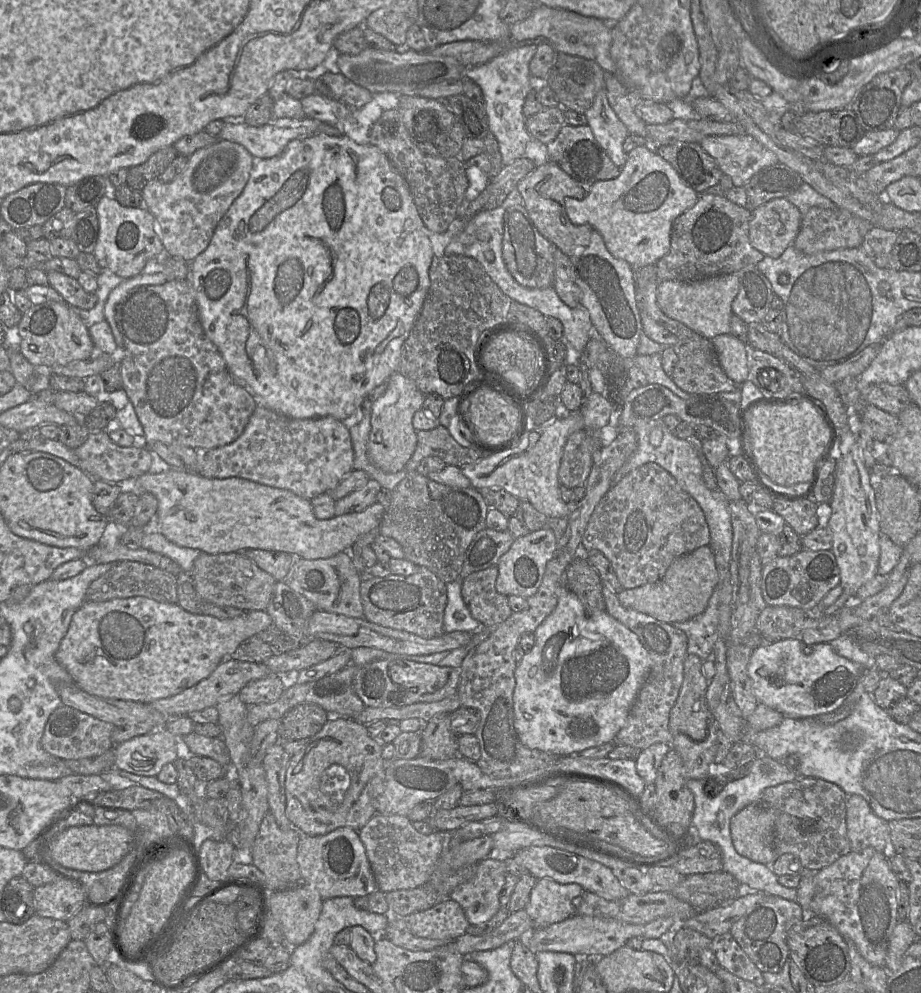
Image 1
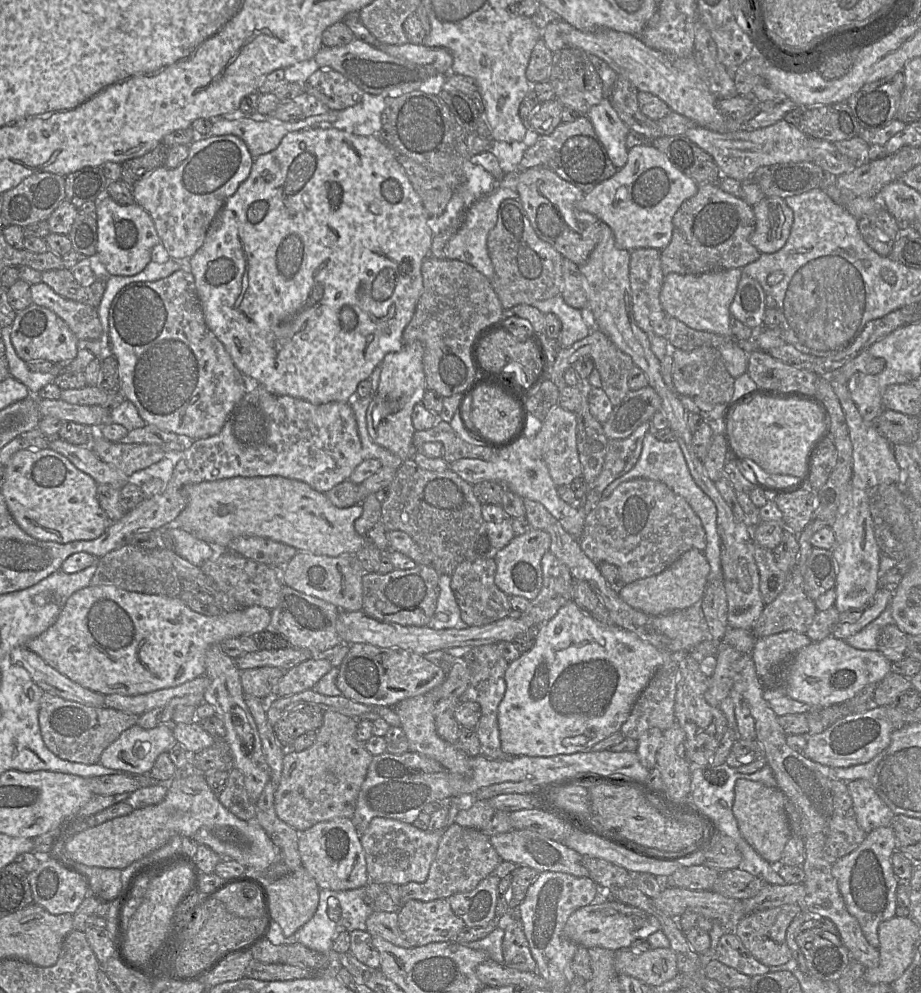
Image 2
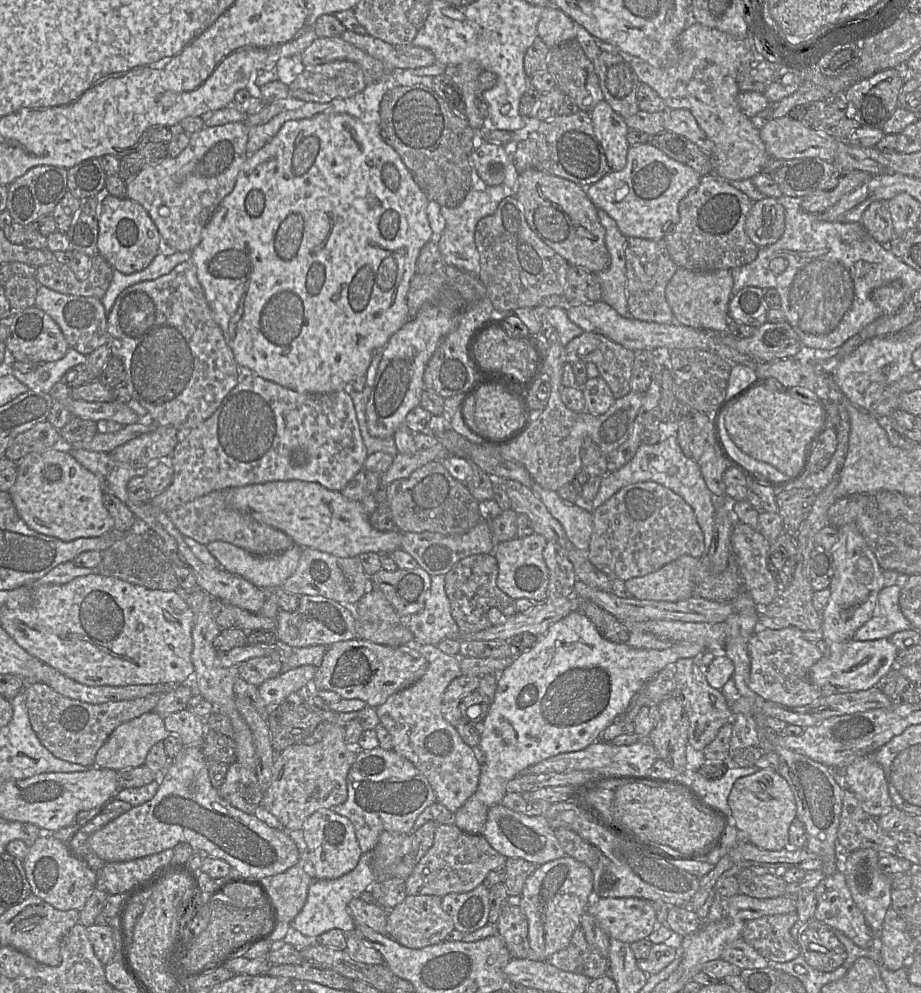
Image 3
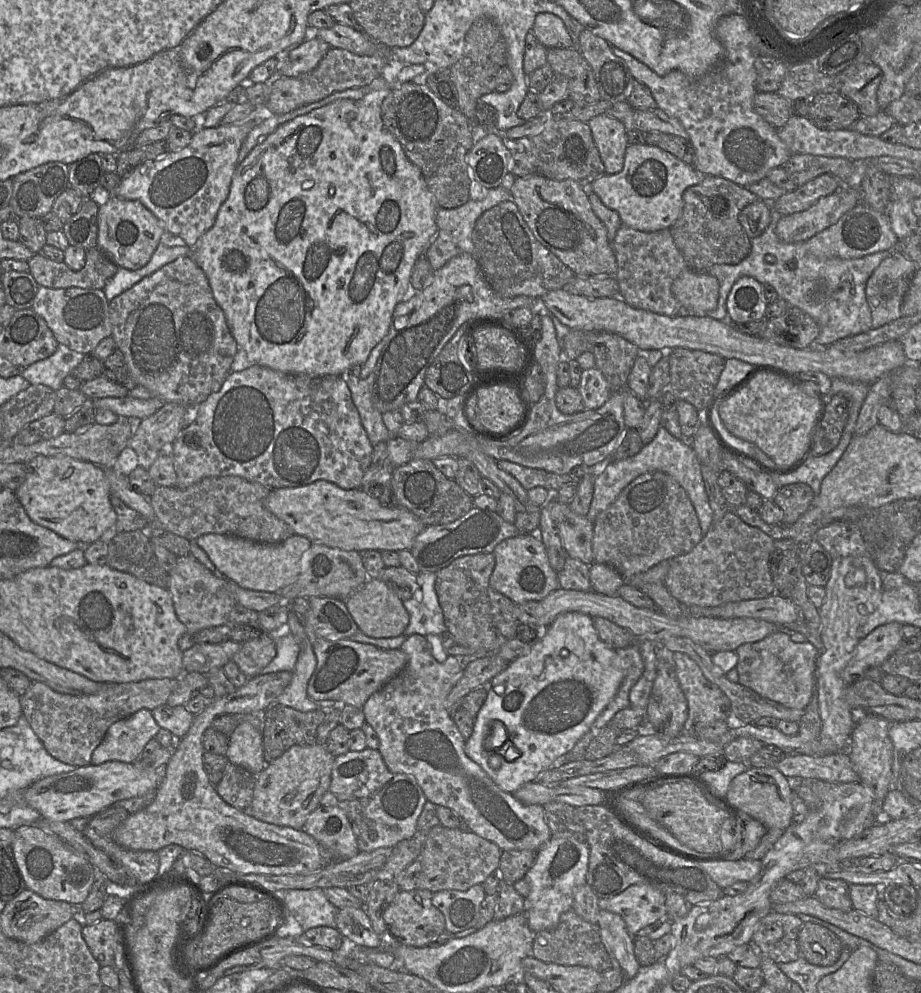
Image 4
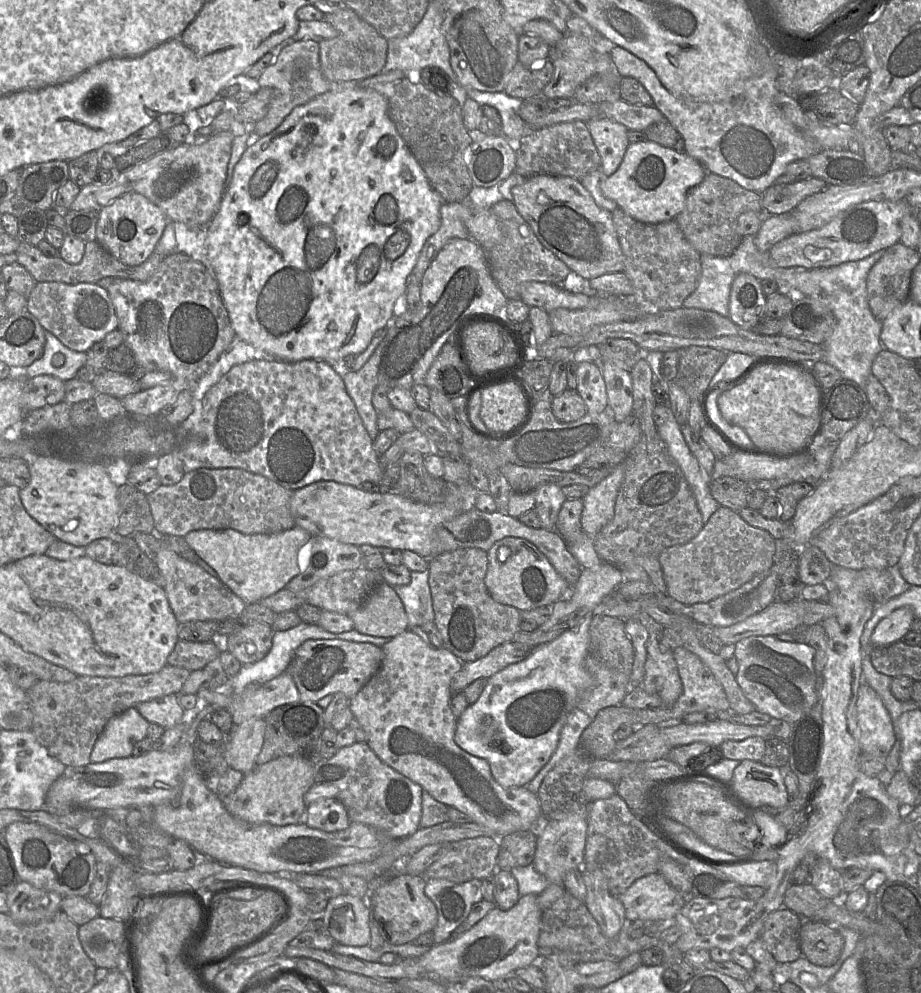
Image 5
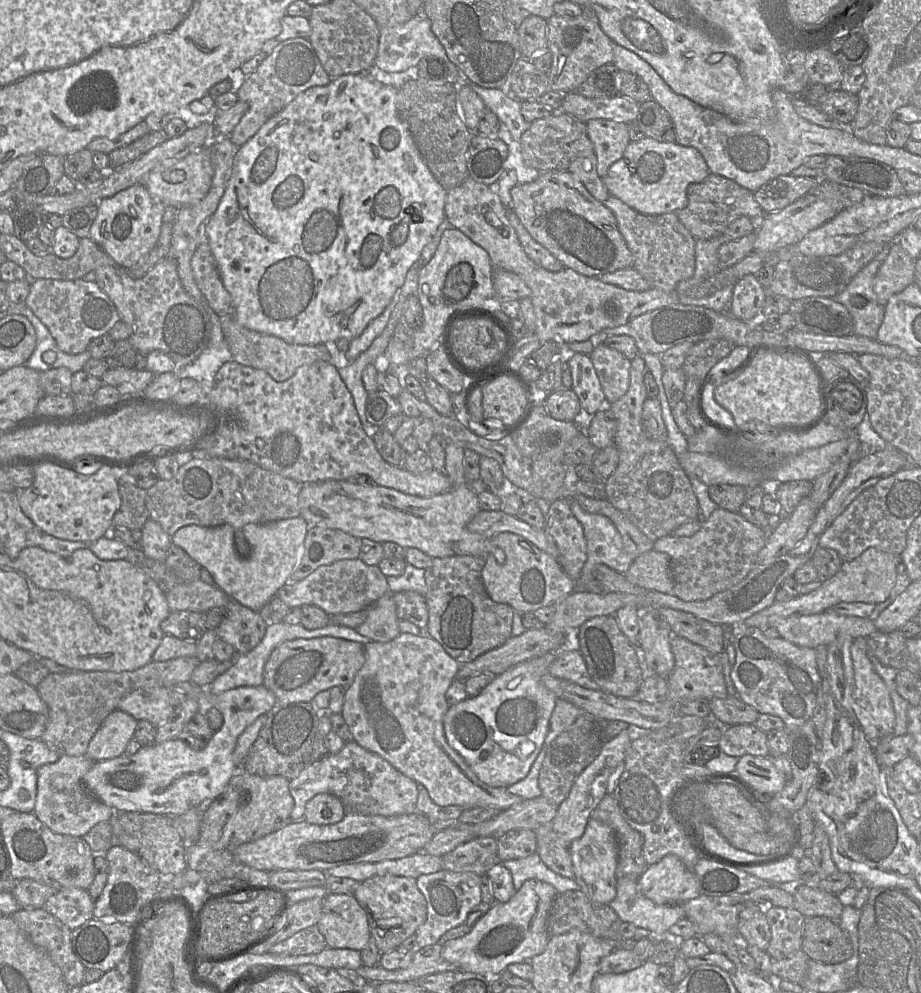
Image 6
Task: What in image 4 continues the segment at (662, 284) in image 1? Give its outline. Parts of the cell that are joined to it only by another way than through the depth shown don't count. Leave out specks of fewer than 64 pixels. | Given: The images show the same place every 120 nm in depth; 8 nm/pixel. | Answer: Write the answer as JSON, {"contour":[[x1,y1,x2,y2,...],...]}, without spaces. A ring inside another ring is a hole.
{"contour":[[687,268,673,282,671,291,682,308,682,314,706,317,716,309,719,298,719,282,707,272,698,272]]}

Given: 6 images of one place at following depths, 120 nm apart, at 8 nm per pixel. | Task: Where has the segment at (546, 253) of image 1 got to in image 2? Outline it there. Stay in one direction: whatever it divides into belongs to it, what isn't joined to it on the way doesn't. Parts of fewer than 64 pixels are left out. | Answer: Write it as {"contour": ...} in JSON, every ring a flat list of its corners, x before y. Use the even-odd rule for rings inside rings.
{"contour":[[518,199,500,204,497,223,487,237,487,249,494,269,490,282,504,310,561,295,563,257,537,236]]}

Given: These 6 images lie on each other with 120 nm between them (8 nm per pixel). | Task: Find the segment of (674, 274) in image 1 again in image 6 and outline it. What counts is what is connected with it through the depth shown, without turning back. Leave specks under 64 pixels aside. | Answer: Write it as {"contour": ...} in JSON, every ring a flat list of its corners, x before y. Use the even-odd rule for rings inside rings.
{"contour":[[712,173,704,181,689,186,687,199,687,206,676,213,680,222,696,240,707,240,722,235,727,227,741,216,760,220,765,215,750,190]]}

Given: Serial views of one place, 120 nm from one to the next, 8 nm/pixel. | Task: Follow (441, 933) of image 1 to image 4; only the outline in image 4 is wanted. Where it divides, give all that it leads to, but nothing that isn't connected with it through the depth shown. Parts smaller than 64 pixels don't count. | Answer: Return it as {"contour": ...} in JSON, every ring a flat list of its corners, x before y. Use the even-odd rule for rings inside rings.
{"contour":[[427,889,400,890,383,913,386,937,392,942,421,948,430,945,443,933,445,931,445,918,441,911,432,904,432,894]]}

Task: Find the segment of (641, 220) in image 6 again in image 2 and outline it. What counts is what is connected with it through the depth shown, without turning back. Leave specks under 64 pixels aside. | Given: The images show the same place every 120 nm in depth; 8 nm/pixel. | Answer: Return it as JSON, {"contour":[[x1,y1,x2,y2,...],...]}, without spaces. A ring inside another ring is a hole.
{"contour":[[639,248,630,251,629,279,633,316,636,324,648,335,667,338,668,324,666,313,660,302,660,292,664,273,661,268,660,250,654,248]]}

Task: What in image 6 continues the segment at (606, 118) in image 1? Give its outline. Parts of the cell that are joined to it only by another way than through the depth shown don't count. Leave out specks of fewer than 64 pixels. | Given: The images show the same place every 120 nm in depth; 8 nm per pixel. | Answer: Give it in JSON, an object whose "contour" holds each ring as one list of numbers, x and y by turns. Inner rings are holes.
{"contour":[[592,119,586,123,587,134,597,157,597,173,603,178,613,163,624,154,630,143,627,124,607,119]]}

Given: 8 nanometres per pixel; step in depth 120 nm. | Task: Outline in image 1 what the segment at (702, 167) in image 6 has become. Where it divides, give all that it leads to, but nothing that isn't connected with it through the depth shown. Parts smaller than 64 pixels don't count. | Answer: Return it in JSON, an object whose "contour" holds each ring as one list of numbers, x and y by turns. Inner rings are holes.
{"contour":[[647,144,638,146,627,154,625,165,617,178,596,182,583,199,566,197,564,204,567,216,574,225,590,225,602,235,612,256,626,261,633,268,640,268,655,265,669,252,673,222,693,207,698,199,699,194,680,178,671,164,651,144]]}

